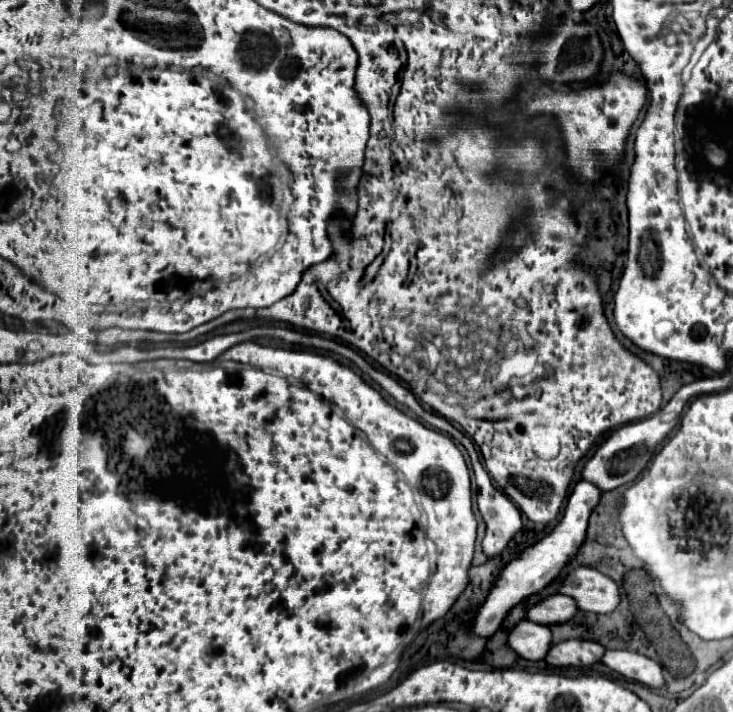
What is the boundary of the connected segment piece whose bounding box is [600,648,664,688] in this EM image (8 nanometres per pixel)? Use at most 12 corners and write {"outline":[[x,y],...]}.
{"outline":[[606,648],[600,662],[628,680],[664,688],[662,666]]}

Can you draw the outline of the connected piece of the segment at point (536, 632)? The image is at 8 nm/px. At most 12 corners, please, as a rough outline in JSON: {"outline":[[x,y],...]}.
{"outline":[[520,620],[506,644],[524,660],[540,660],[552,644],[548,626]]}

